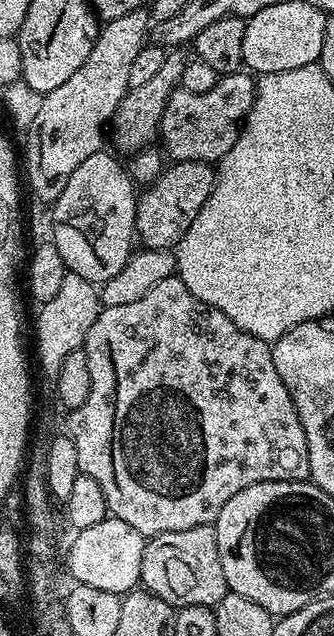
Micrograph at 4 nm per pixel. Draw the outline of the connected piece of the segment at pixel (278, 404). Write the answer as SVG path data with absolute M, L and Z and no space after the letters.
M173 276L161 280L145 292L144 296L140 296L140 300L130 304L103 308L96 316L96 324L88 328L84 349L88 356L88 373L92 375L92 392L88 392L88 400L84 400L80 408L69 411L68 433L72 444L76 444L79 471L96 480L96 484L100 484L107 511L113 517L132 524L136 532L153 536L208 526L216 521L220 516L220 508L224 508L224 504L228 504L228 500L232 500L236 492L244 492L244 488L252 488L252 484L304 482L309 479L308 440L304 436L304 424L300 424L296 404L292 404L292 396L288 388L284 388L280 372L276 372L271 343L244 332L236 324L232 324L232 320L228 320L224 312L204 304L204 300L196 300L196 296L188 292L182 278Z

